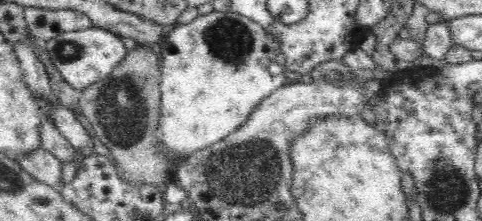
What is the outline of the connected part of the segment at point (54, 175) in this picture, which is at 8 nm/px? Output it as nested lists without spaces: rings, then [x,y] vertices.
[[[40,149],[32,157],[24,157],[19,164],[34,179],[53,188],[59,187],[62,177],[62,162],[50,152]]]

